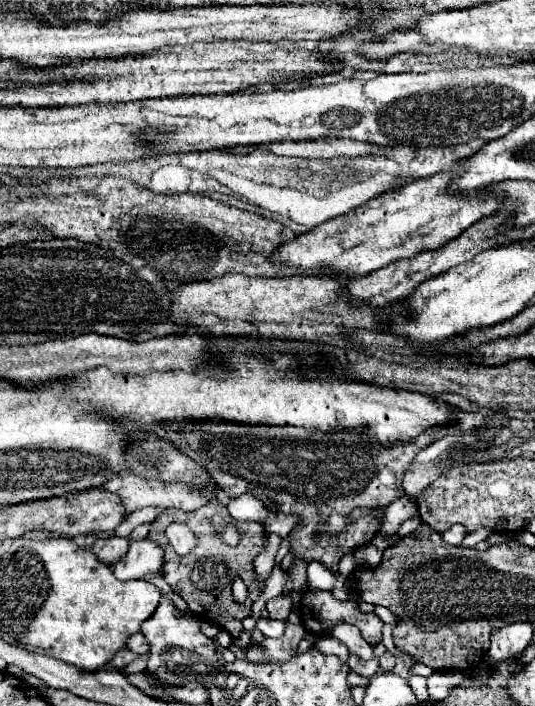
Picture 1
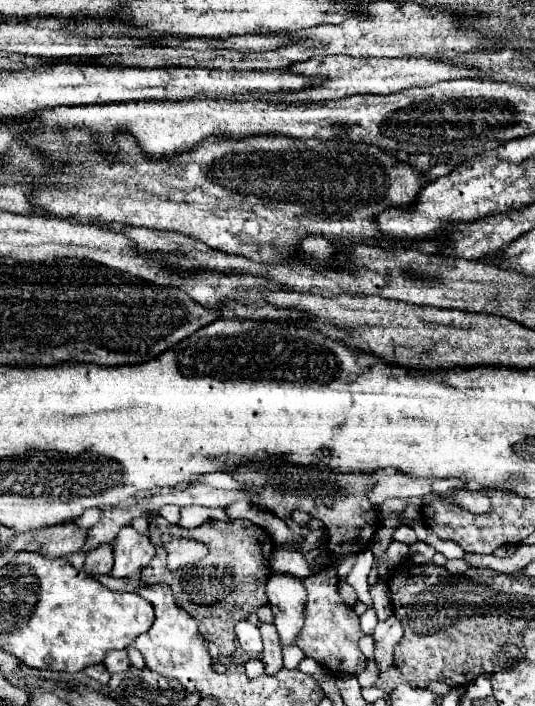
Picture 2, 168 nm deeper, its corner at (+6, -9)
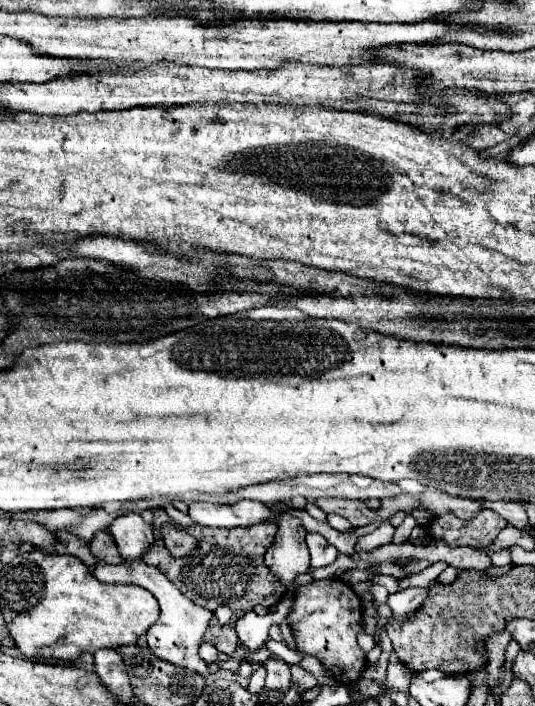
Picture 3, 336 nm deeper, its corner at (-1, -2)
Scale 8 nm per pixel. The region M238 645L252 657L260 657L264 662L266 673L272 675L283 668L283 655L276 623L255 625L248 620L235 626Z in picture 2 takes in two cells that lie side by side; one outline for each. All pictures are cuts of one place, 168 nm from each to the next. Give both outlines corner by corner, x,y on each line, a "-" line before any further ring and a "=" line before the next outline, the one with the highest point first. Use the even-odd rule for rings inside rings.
248,620
241,621
235,626
238,645
252,657
260,657
263,652
263,639
259,626
=
276,623
258,624
263,639
263,652
260,660
264,662
266,673
272,675
283,668
283,655

